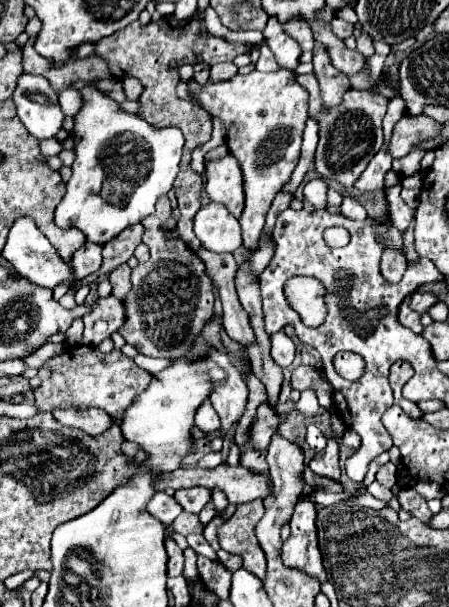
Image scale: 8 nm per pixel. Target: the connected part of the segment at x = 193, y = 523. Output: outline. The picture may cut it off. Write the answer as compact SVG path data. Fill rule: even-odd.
M187 510L181 512L181 516L173 522L175 532L187 537L189 534L203 534L205 526L199 522L199 514L191 514Z

